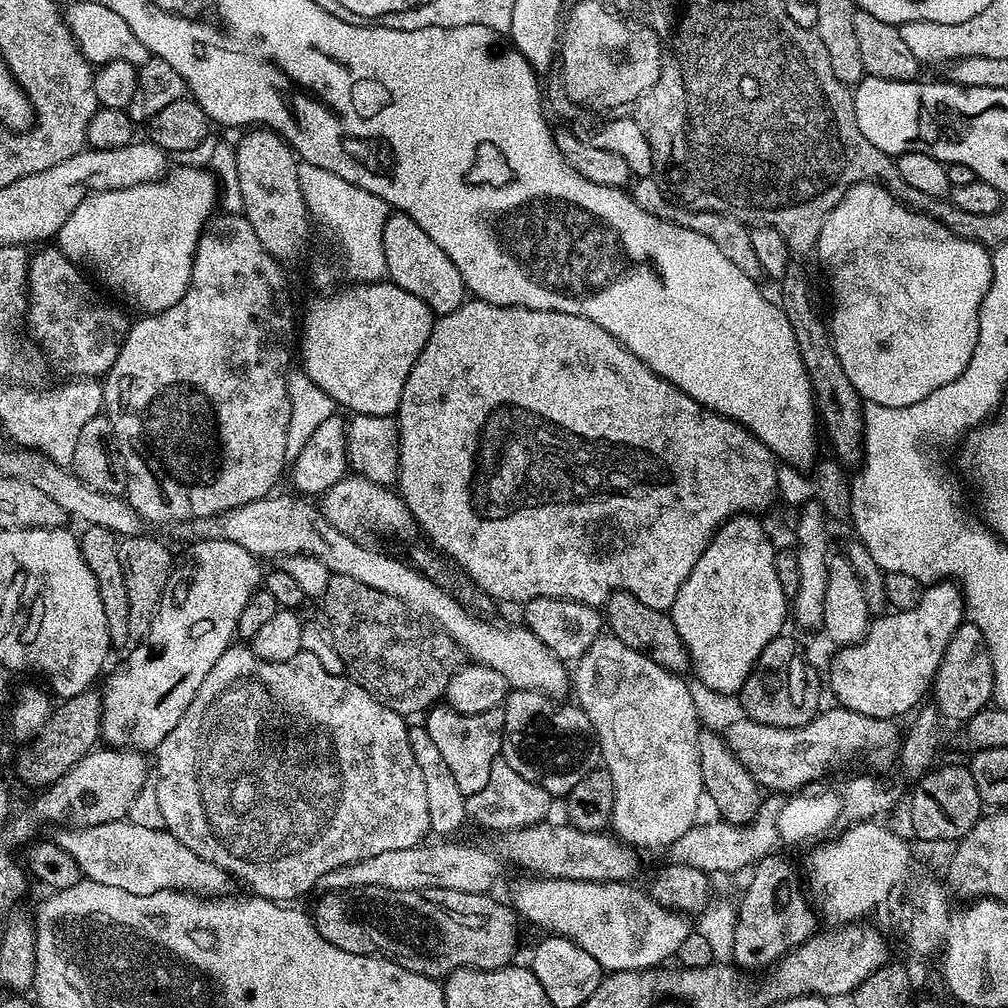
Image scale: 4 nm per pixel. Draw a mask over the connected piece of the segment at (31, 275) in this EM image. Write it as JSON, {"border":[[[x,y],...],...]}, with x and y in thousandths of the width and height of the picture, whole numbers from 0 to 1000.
{"border":[[[44,244],[40,251],[33,253],[28,259],[28,277],[26,279],[26,289],[28,292],[28,308],[26,311],[26,325],[32,328],[34,336],[40,340],[40,345],[49,353],[52,357],[61,357],[63,360],[63,365],[67,369],[72,369],[70,372],[75,375],[99,375],[106,371],[113,363],[113,359],[117,355],[119,350],[119,344],[123,342],[123,337],[127,334],[127,326],[129,324],[129,317],[123,314],[123,310],[119,306],[114,306],[107,298],[102,298],[101,295],[95,291],[96,283],[86,278],[82,274],[80,267],[69,256],[65,256],[65,252],[60,250],[59,245],[56,244]]]}

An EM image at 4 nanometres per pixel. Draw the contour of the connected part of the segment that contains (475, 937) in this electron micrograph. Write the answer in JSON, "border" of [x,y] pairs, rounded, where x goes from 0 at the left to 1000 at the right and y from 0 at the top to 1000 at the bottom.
{"border":[[[346,881],[332,885],[321,885],[318,890],[318,893],[313,897],[313,909],[312,905],[313,925],[319,927],[319,931],[323,931],[323,935],[327,935],[347,946],[387,950],[392,956],[398,956],[403,962],[407,962],[411,966],[426,968],[429,972],[442,970],[455,960],[477,960],[489,964],[492,960],[502,960],[509,955],[508,947],[512,944],[512,913],[514,914],[514,909],[503,896],[500,898],[495,897],[492,893],[487,893],[489,891],[487,888],[478,885],[459,885],[458,883],[435,883],[434,881],[418,885],[396,885],[382,881]]]}

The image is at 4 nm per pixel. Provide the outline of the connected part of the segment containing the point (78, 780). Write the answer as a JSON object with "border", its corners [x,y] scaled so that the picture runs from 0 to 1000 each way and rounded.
{"border":[[[96,741],[85,747],[62,772],[39,787],[32,806],[40,813],[53,813],[56,819],[72,821],[101,819],[105,815],[122,813],[133,800],[134,792],[149,770],[149,758],[134,744]]]}

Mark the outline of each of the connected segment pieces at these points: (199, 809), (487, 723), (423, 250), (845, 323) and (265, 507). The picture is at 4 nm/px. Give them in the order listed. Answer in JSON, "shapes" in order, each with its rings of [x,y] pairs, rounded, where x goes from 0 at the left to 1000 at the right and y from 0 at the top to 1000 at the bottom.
{"shapes":[[[[226,642],[220,649],[220,653],[216,653],[216,657],[212,657],[212,665],[208,665],[208,669],[204,669],[204,677],[200,677],[200,681],[196,681],[196,688],[192,688],[192,696],[188,696],[186,708],[177,712],[177,720],[173,720],[173,724],[169,724],[169,728],[165,728],[165,732],[161,732],[161,736],[153,744],[153,751],[155,750],[153,770],[156,776],[157,801],[161,804],[161,811],[164,813],[163,821],[166,825],[173,831],[177,831],[177,835],[181,835],[181,839],[192,843],[192,847],[196,847],[204,855],[212,855],[221,865],[225,865],[227,870],[234,872],[235,869],[247,881],[245,884],[249,888],[275,895],[297,894],[294,892],[304,888],[310,880],[313,882],[316,878],[317,872],[323,867],[327,867],[327,863],[335,863],[337,859],[359,855],[361,851],[371,851],[373,847],[380,847],[385,843],[412,841],[414,837],[418,836],[424,830],[421,828],[426,828],[427,825],[427,800],[423,796],[423,772],[419,772],[419,760],[415,760],[415,752],[411,752],[411,744],[407,740],[407,732],[405,731],[407,722],[406,719],[401,719],[404,718],[402,711],[379,700],[379,696],[375,696],[375,692],[371,692],[366,687],[359,685],[359,681],[355,681],[344,670],[327,669],[323,665],[323,661],[319,661],[319,657],[315,657],[315,653],[312,653],[312,649],[299,645],[296,649],[292,649],[292,653],[288,653],[284,657],[268,657],[251,649],[249,642],[234,642]]],[[[437,696],[425,703],[419,714],[419,721],[427,728],[431,740],[435,740],[442,760],[446,760],[446,768],[450,768],[450,776],[454,776],[456,787],[460,791],[474,788],[474,784],[478,784],[478,780],[482,780],[486,773],[486,760],[490,760],[490,756],[498,750],[496,741],[500,735],[499,701],[464,710],[448,703],[443,696]]],[[[390,209],[383,216],[383,224],[379,228],[379,248],[383,250],[384,277],[399,288],[411,292],[411,296],[419,296],[419,300],[423,300],[430,312],[441,313],[460,303],[462,287],[458,272],[454,272],[454,264],[450,264],[450,260],[442,256],[442,248],[438,248],[433,241],[427,240],[427,232],[423,232],[423,228],[419,228],[419,224],[415,224],[415,220],[411,220],[411,216],[407,216],[402,210]]],[[[858,181],[849,183],[823,208],[823,212],[817,218],[813,229],[813,235],[810,241],[809,253],[813,254],[815,261],[821,265],[825,273],[825,321],[823,317],[823,328],[825,330],[825,342],[827,351],[831,351],[831,359],[835,359],[835,367],[839,367],[839,375],[847,383],[847,387],[853,396],[871,403],[907,403],[907,399],[915,399],[919,391],[927,391],[931,383],[938,383],[938,379],[946,379],[954,367],[958,367],[958,359],[962,359],[962,351],[970,348],[973,340],[970,335],[972,326],[972,305],[978,296],[978,288],[984,279],[984,250],[975,246],[970,240],[950,236],[935,220],[931,220],[926,214],[920,214],[918,210],[909,210],[901,205],[896,199],[890,198],[876,182]]],[[[267,490],[260,496],[253,496],[244,502],[236,502],[227,508],[219,508],[217,512],[205,512],[196,516],[188,516],[186,520],[178,521],[177,528],[183,538],[193,538],[196,536],[223,536],[224,538],[236,538],[240,546],[255,554],[262,552],[313,552],[325,563],[326,568],[334,571],[346,571],[352,573],[354,577],[363,577],[371,585],[379,585],[387,589],[387,593],[395,593],[403,601],[407,601],[416,607],[418,611],[429,616],[435,623],[440,624],[444,631],[456,643],[457,648],[465,656],[484,661],[489,665],[494,665],[504,678],[505,684],[517,687],[539,687],[541,690],[549,692],[560,692],[565,687],[565,667],[561,656],[554,654],[530,629],[526,624],[513,621],[507,623],[504,619],[491,619],[488,615],[479,615],[476,611],[471,611],[460,599],[455,599],[442,584],[434,576],[426,574],[423,570],[413,565],[408,559],[400,560],[397,556],[392,556],[389,552],[384,552],[381,548],[376,548],[373,544],[364,544],[364,539],[358,538],[352,532],[339,530],[321,513],[321,509],[309,495],[299,494],[297,491],[274,492]]]]}

